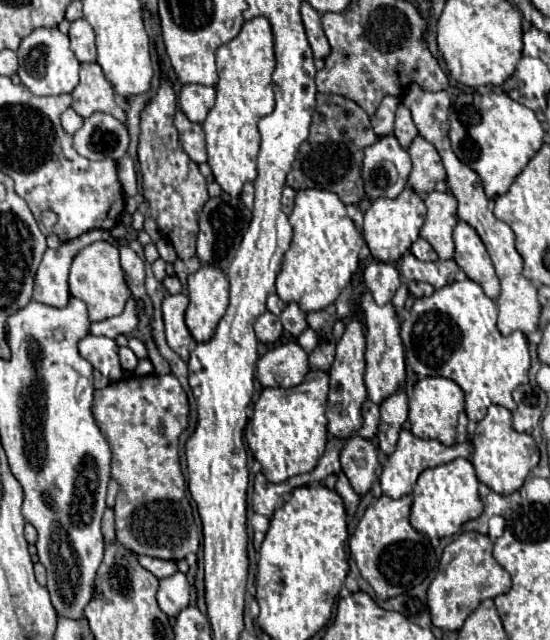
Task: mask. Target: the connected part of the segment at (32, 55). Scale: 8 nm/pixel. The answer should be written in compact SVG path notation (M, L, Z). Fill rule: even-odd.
M38 27L22 39L18 47L18 77L34 95L62 95L70 93L78 83L80 63L70 51L68 35L60 33L58 27Z

